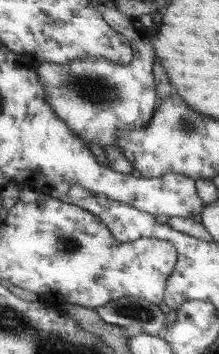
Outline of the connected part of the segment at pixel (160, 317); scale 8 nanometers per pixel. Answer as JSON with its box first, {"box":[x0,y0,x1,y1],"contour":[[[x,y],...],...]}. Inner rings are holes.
{"box":[96,297,170,337],"contour":[[[123,297],[96,308],[100,317],[110,325],[123,327],[129,337],[138,334],[159,334],[163,326],[170,326],[167,314],[144,298]]]}

